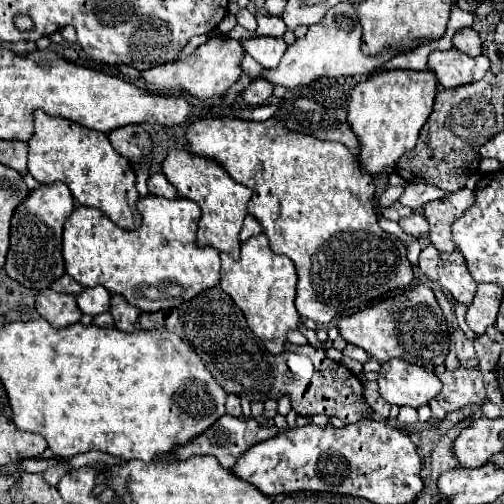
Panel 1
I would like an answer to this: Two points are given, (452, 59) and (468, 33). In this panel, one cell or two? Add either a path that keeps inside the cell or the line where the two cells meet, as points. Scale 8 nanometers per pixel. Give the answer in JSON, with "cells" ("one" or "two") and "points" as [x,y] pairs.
{"cells":"two","points":[[454,47],[456,47],[456,49],[459,49],[461,52],[467,53],[469,56],[480,56],[484,53]]}

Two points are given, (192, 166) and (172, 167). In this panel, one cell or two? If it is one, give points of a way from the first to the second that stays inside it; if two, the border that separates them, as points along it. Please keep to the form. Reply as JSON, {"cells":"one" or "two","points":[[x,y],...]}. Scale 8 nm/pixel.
{"cells":"one","points":[[182,164]]}

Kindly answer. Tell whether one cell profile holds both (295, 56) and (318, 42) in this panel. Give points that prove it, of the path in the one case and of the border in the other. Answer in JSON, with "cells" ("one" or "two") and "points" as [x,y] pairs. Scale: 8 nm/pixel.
{"cells":"one","points":[[306,51]]}

